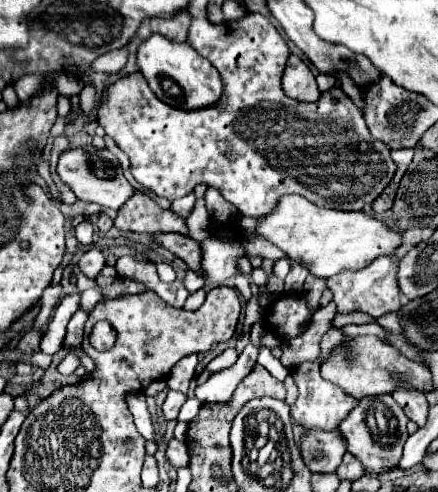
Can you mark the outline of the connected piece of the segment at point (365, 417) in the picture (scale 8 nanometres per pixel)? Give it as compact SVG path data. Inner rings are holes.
M383 395L383 397L363 397L359 399L357 407L351 409L349 417L345 417L345 421L341 421L339 431L343 433L345 441L347 441L347 451L353 453L367 471L371 473L379 473L389 465L395 465L401 457L403 451L403 443L407 441L409 433L407 433L407 415L403 413L401 405L397 405L393 401L391 395Z

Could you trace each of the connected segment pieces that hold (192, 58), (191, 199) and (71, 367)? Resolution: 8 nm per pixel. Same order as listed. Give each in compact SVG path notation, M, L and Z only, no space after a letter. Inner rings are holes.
M151 33L151 37L141 41L137 47L137 65L153 93L167 105L179 109L199 109L213 105L221 97L223 85L217 69L189 43L169 41L167 37Z
M189 193L187 197L183 197L183 199L179 199L179 201L173 201L173 203L171 203L171 211L175 211L177 217L187 219L189 213L191 213L191 209L193 209L193 205L195 205L195 195Z
M67 355L66 358L59 364L58 371L63 375L71 375L79 365L80 361L75 355Z

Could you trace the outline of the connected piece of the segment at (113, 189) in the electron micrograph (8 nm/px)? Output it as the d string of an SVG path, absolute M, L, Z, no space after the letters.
M91 145L91 149L75 147L75 149L69 149L69 151L63 151L59 155L57 175L77 195L77 199L87 201L87 203L99 203L101 207L111 207L115 211L133 193L133 187L125 179L117 157L109 149L97 149L93 145Z

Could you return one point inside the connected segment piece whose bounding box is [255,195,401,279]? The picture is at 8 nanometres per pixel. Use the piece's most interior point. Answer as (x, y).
(326, 241)

